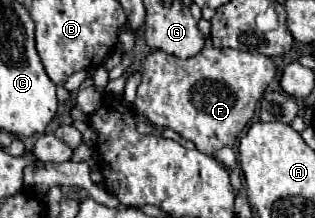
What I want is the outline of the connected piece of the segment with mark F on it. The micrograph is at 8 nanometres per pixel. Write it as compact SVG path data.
M205 45L203 51L191 59L177 59L175 55L153 51L143 63L143 81L137 87L135 109L145 115L157 127L171 127L181 133L185 139L195 141L197 149L213 155L221 147L233 147L237 135L247 127L249 119L255 113L255 105L261 99L265 87L273 81L277 67L273 59L265 55L253 55L239 49L217 49L213 45Z

